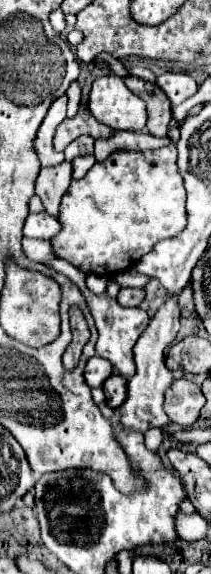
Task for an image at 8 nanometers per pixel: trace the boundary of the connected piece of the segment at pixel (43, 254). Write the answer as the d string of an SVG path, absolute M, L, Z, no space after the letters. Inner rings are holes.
M24 237L24 239L22 239L22 247L24 247L24 253L26 253L32 261L46 263L46 261L56 259L50 241L40 241L40 239L28 239L28 237Z

